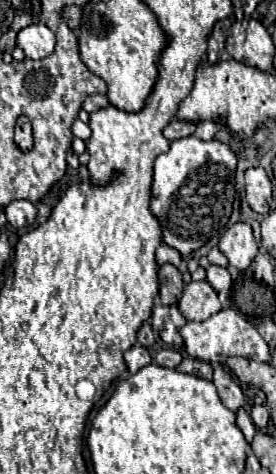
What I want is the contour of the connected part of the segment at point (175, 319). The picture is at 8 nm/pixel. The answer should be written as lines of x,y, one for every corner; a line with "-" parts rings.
157,304
157,306
153,308
153,316
151,316
153,332
157,332
165,344
183,346
183,340
181,340
181,336
179,336
179,328
181,328
185,322
187,322
187,320
185,320
185,316
179,312
177,306

